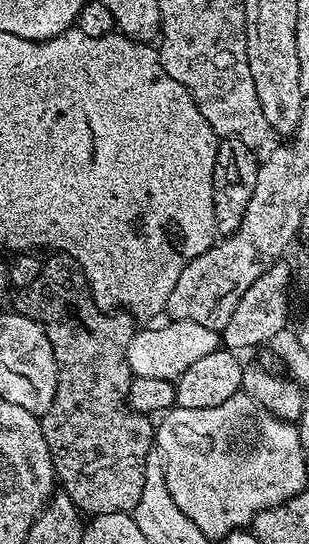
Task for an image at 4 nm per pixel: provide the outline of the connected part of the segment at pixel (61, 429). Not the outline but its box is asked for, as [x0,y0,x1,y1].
[16,253,155,516]

